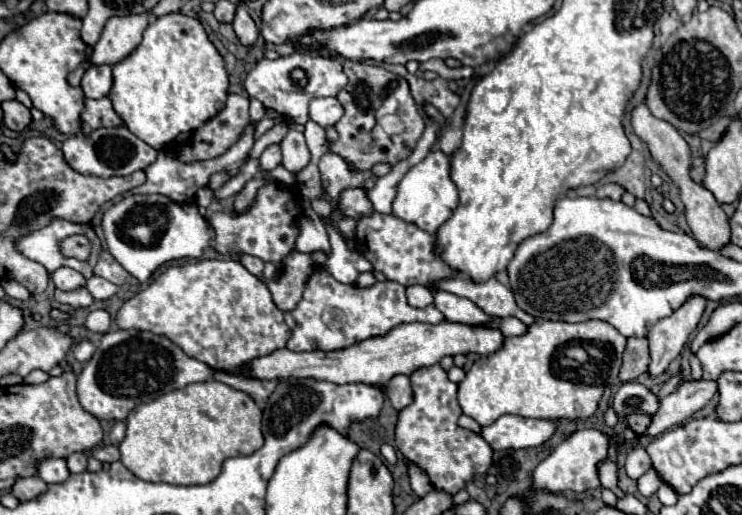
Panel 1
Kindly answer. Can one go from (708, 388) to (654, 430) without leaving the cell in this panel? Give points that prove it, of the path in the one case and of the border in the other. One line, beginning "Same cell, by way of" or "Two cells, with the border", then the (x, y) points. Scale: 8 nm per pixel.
Same cell, by way of (684, 413)

